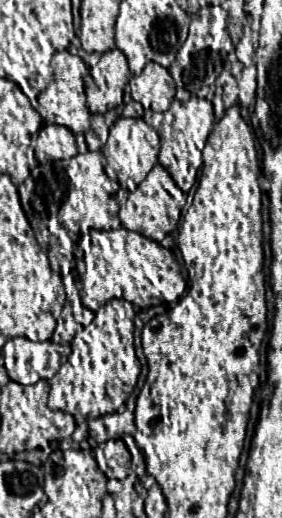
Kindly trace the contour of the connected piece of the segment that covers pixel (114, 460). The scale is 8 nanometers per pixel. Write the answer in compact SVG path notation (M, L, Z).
M121 438L98 444L94 455L98 467L108 478L124 480L131 472L131 455Z

